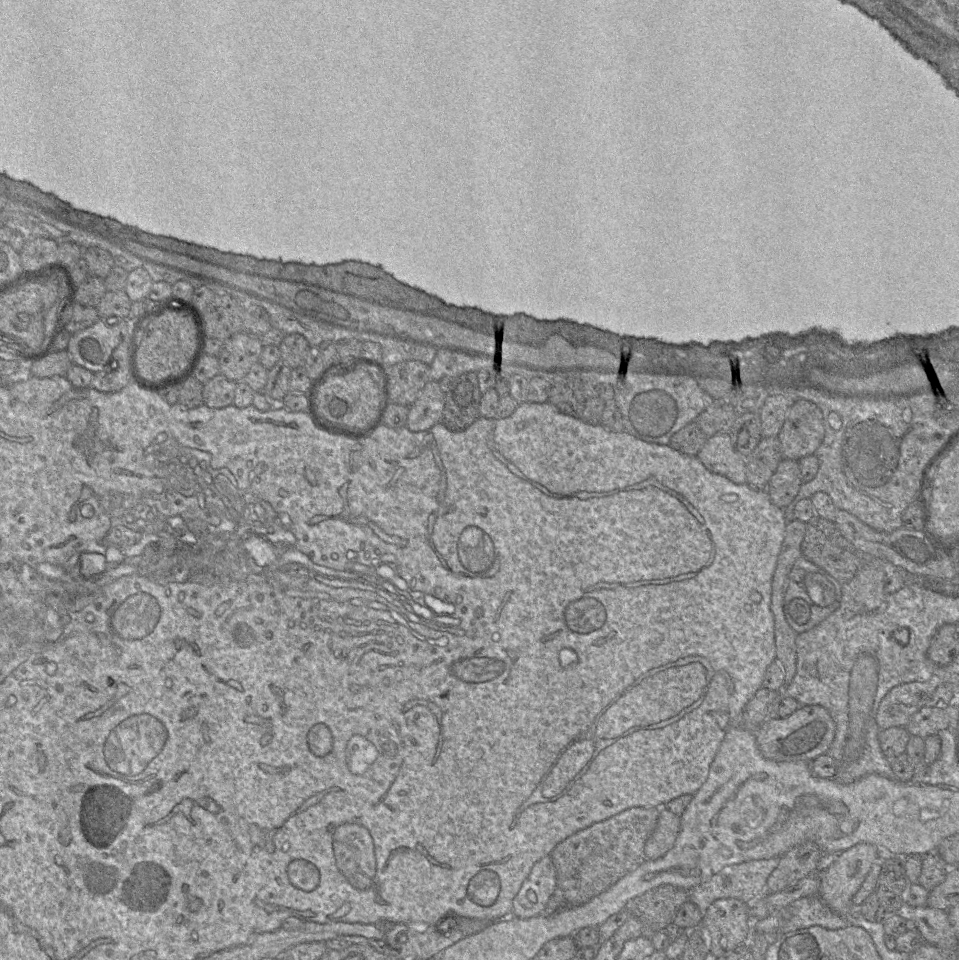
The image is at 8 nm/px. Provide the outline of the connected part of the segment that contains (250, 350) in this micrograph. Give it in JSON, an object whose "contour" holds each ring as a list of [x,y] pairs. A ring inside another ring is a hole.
{"contour":[[[239,332],[224,341],[218,355],[219,371],[233,382],[243,381],[251,368],[259,362],[263,345],[260,337]]]}

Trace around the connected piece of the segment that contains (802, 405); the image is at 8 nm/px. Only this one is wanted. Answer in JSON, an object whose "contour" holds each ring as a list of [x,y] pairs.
{"contour":[[[810,401],[794,402],[777,437],[782,446],[783,459],[798,461],[814,454],[824,438],[821,410]]]}

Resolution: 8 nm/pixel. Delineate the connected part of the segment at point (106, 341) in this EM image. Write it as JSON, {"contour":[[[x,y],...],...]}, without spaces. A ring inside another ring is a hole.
{"contour":[[[98,319],[92,326],[72,334],[66,351],[74,365],[95,373],[117,363],[112,362],[112,353],[126,334],[126,319]]]}

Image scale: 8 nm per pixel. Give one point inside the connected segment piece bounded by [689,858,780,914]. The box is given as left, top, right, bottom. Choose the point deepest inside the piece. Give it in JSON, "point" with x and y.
{"point":[747,881]}

